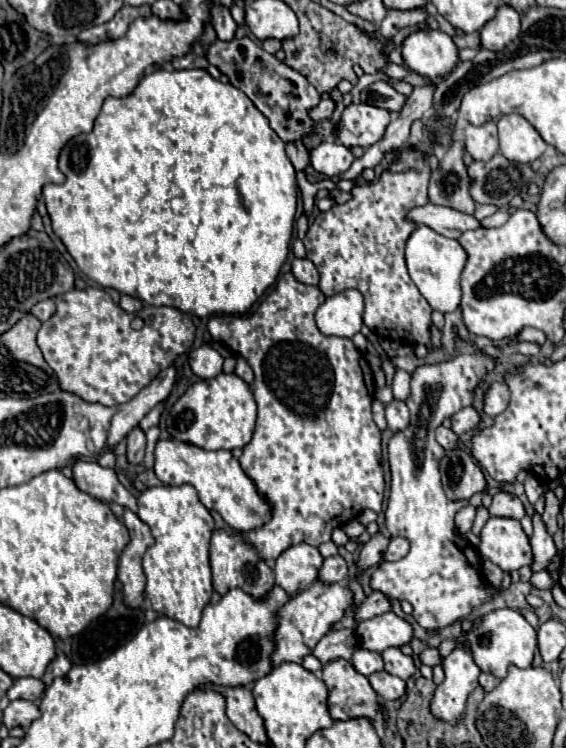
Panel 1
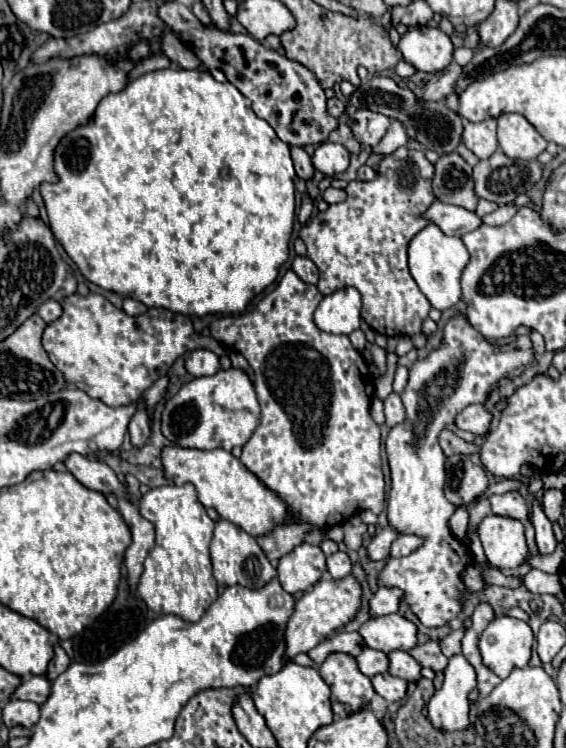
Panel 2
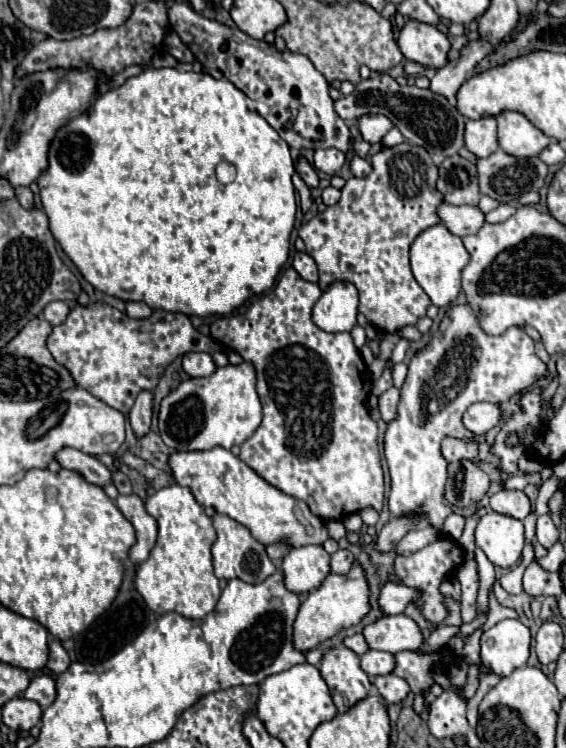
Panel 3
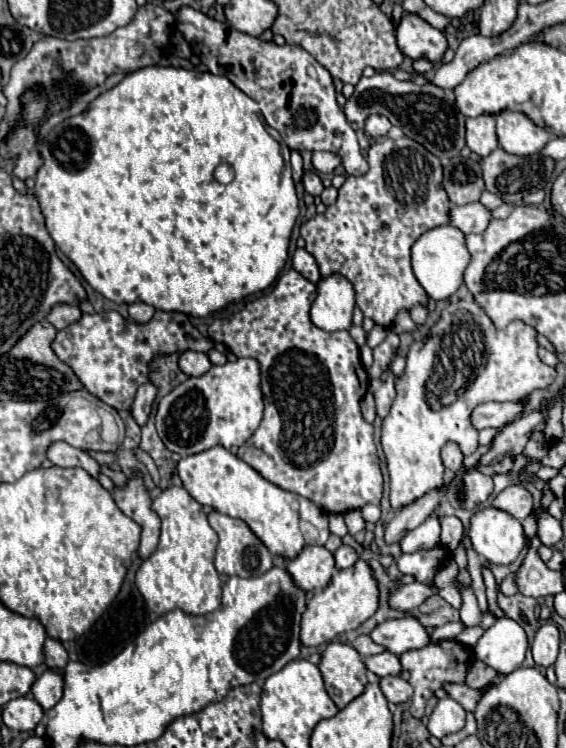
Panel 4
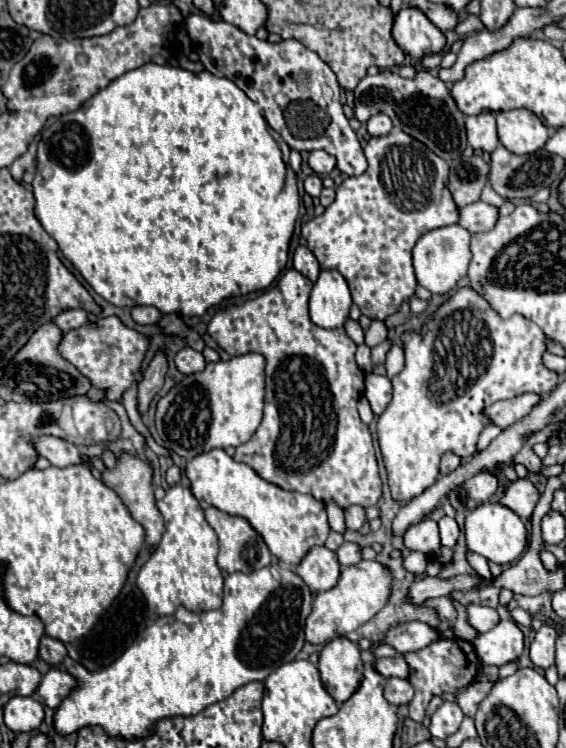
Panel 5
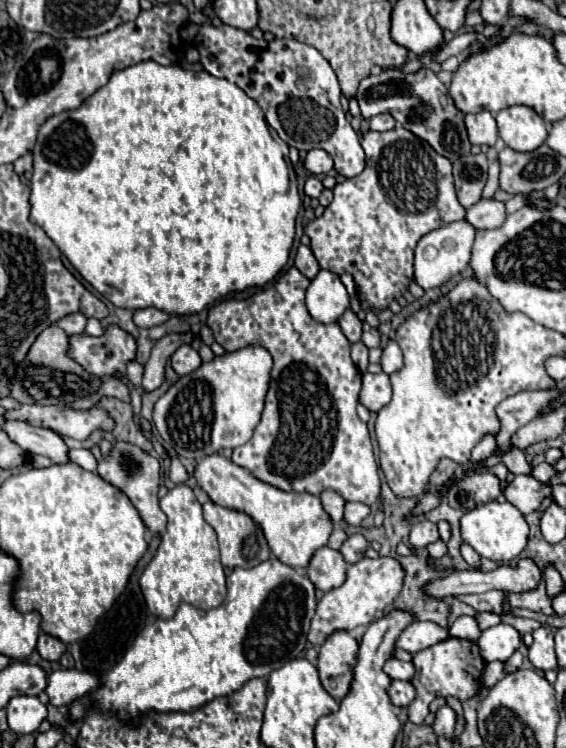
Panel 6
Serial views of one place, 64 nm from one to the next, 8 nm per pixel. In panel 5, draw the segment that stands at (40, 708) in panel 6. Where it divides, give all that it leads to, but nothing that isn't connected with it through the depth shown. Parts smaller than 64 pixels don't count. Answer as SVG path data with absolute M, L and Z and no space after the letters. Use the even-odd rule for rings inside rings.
M14 696L4 706L4 722L12 732L34 732L44 720L44 704L32 696Z

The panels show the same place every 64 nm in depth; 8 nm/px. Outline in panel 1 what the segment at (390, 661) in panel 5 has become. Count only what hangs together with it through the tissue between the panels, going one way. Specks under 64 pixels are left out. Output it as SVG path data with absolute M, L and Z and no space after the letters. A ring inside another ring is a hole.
M358 648L352 656L352 664L354 668L364 674L364 676L370 676L374 672L380 672L384 670L384 660L380 660L380 654L378 652L368 652L364 648Z

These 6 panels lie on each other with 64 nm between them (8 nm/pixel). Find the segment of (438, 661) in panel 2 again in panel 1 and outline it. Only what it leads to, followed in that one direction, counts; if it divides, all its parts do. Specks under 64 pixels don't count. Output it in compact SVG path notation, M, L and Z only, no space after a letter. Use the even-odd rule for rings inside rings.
M426 648L420 654L420 662L422 664L428 664L428 666L436 666L436 664L442 664L442 656L438 654L436 648Z

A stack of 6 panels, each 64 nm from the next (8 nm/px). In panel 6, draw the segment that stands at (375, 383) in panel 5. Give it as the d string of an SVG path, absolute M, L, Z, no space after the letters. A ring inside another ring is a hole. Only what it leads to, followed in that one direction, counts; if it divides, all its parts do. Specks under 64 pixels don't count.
M380 372L380 374L362 374L362 390L360 390L360 404L366 406L370 412L378 412L382 406L388 404L392 398L392 386L390 378Z

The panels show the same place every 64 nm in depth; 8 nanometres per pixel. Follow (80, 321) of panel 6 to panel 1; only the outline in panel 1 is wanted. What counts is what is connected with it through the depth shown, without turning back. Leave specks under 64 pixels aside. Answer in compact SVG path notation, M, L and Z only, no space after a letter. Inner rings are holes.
M44 300L44 302L38 302L30 312L32 312L38 320L46 322L48 318L54 316L54 312L56 312L56 304L54 304L54 300Z

